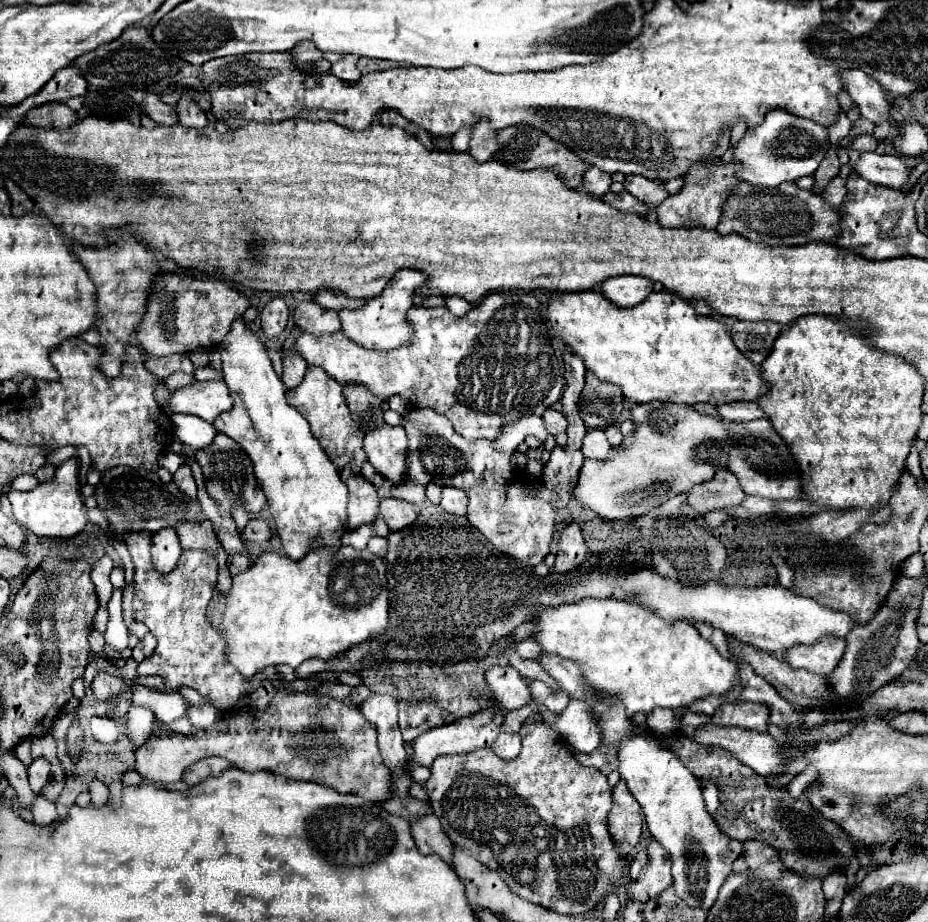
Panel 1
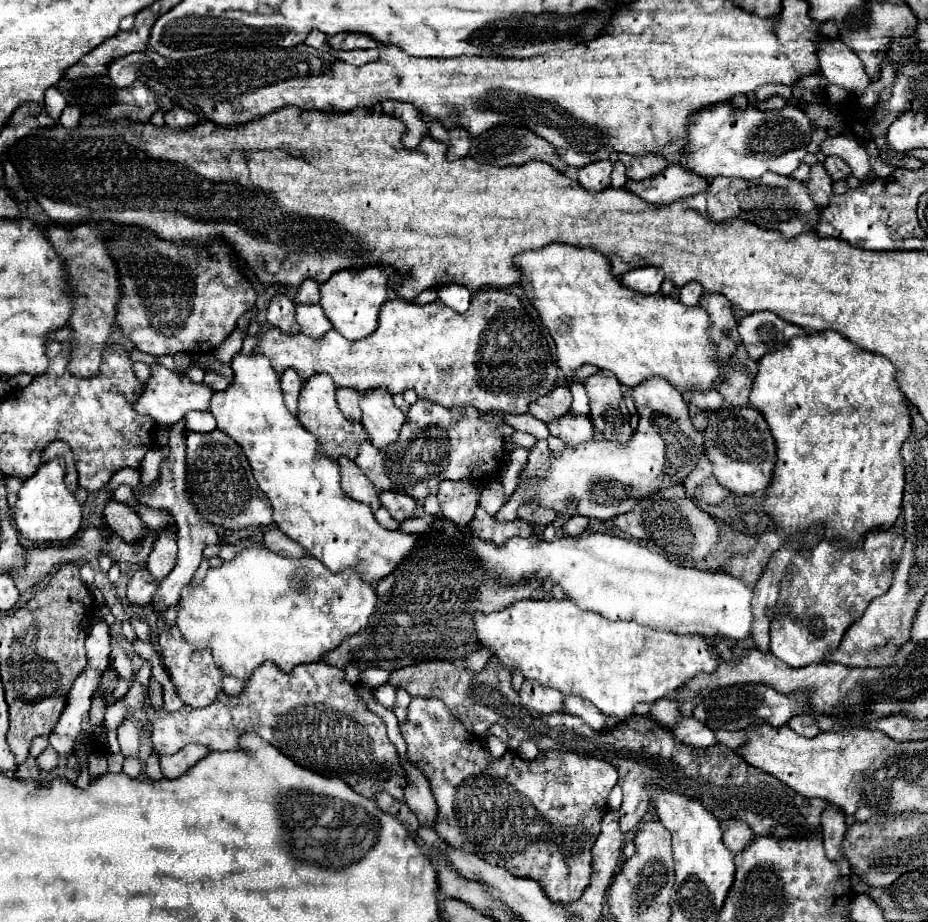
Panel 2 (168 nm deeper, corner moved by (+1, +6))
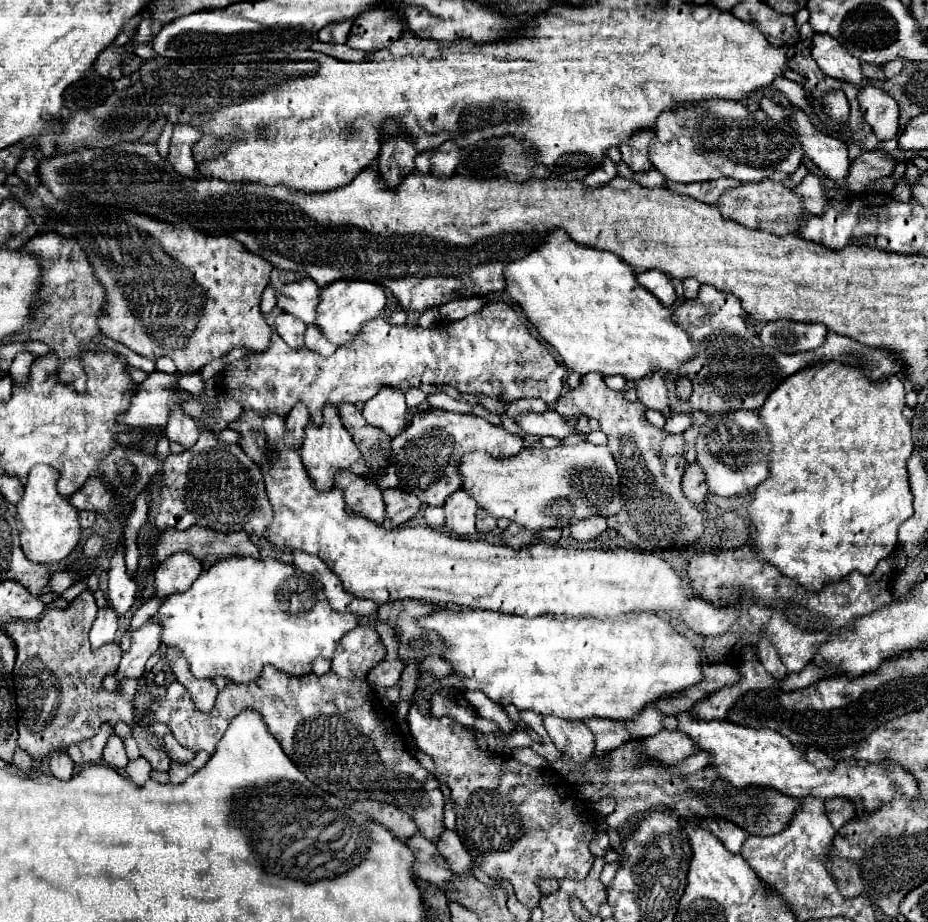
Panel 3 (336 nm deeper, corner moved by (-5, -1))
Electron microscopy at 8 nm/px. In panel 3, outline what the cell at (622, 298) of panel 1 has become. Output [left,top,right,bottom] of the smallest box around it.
[636,270,676,306]

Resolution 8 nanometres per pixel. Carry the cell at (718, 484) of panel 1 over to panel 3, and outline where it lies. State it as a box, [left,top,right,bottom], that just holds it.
[682,464,710,504]

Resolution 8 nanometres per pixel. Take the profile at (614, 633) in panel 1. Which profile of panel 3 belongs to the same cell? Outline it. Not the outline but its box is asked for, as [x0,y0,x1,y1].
[418,610,704,720]

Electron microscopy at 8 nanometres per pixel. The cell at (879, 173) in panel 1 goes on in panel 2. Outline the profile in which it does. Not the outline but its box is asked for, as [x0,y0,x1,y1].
[820,135,872,179]

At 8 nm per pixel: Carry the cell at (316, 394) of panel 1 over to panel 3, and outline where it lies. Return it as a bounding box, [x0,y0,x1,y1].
[300,404,368,490]

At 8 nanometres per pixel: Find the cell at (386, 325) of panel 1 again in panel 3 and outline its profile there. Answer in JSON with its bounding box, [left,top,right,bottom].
[316,280,386,346]

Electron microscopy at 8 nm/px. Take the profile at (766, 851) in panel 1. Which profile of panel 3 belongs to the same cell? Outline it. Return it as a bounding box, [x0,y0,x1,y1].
[698,820,748,854]

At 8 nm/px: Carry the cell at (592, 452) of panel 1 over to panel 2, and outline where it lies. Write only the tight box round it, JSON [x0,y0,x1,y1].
[548,413,592,443]

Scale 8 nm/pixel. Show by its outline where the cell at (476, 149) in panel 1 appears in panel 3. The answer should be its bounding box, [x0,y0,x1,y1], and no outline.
[432,142,460,176]

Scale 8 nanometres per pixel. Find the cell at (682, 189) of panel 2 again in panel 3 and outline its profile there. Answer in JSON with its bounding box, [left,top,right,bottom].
[666,178,740,204]

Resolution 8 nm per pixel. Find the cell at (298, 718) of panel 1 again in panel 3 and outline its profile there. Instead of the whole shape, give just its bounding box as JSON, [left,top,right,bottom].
[136,626,444,842]

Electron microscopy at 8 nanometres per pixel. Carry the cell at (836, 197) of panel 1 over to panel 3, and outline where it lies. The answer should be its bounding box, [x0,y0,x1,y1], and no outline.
[794,174,828,214]

